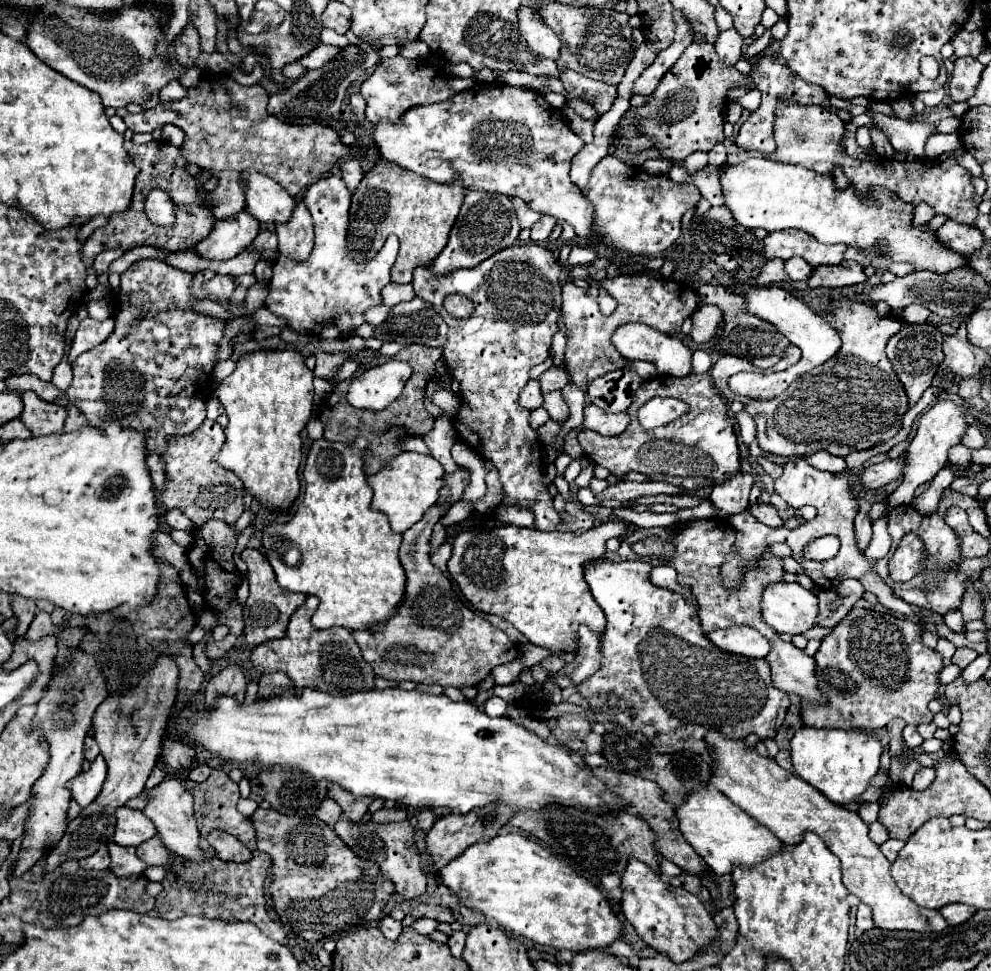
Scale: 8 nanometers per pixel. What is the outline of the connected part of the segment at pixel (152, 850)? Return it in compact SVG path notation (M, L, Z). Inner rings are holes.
M159 835L151 837L141 847L137 847L137 855L145 861L145 865L165 865L167 861L167 849L161 843Z

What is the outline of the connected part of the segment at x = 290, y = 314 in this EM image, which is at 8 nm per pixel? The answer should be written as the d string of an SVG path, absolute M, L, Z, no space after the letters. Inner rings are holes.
M337 175L325 177L313 183L305 195L303 203L313 215L315 223L315 247L311 257L305 263L295 263L283 255L273 263L271 291L265 299L267 309L275 315L285 317L287 325L295 331L307 331L311 337L335 339L339 335L351 335L361 323L365 323L363 313L371 305L381 305L381 289L391 283L389 271L395 263L399 241L395 235L389 235L383 249L375 259L367 263L355 263L347 253L347 225L349 225L349 205L351 193L345 187L345 181Z

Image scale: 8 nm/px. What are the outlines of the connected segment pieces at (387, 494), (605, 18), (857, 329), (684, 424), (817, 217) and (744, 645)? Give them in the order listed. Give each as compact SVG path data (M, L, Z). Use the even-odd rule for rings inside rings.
M399 453L389 461L389 469L381 469L373 475L367 475L367 483L373 489L371 507L383 515L387 515L391 529L395 533L405 533L411 525L421 521L425 511L437 503L439 489L443 485L445 469L431 455L419 453Z
M563 3L543 5L539 13L561 39L561 57L557 61L559 69L571 69L609 85L621 83L635 51L635 45L631 43L631 27L627 25L627 13L617 13L613 7L573 7Z
M833 297L833 299L827 303L825 311L821 311L821 317L830 323L831 326L837 330L837 333L839 333L839 337L841 337L841 349L837 351L837 357L831 357L829 361L825 361L825 365L819 365L819 367L811 369L809 373L801 375L799 379L795 379L795 381L793 381L779 397L775 397L775 399L769 399L769 401L757 401L757 399L751 399L751 397L737 397L737 399L745 405L745 411L747 411L747 413L753 417L753 421L757 423L757 441L759 441L759 447L761 447L763 451L767 451L767 453L773 453L773 455L785 455L785 457L807 457L807 455L811 455L811 453L823 449L823 451L829 451L831 455L845 457L847 453L853 453L853 451L871 449L871 447L875 447L875 445L879 445L879 443L883 443L883 441L889 441L891 437L895 437L895 435L899 433L899 429L901 429L901 417L903 417L903 415L907 413L907 409L909 409L905 389L903 389L901 381L897 379L897 375L893 373L893 367L891 367L891 363L889 363L887 355L885 355L885 345L887 345L889 337L893 337L897 331L901 331L903 327L907 327L907 321L901 319L901 317L897 317L897 315L879 317L873 305L865 305L865 303L853 301L853 299L849 299L849 297ZM783 409L785 409L787 413L793 413L793 419L791 419L791 417L789 417L789 419L787 419L787 417L785 417L785 419L779 417L779 413L781 413Z
M709 373L689 375L685 379L655 377L643 381L637 391L641 391L641 401L634 400L628 408L631 423L621 435L603 437L593 431L579 433L577 439L585 455L591 457L593 463L607 467L617 479L625 479L627 473L635 471L647 475L647 479L651 481L665 481L677 485L685 493L691 493L711 483L721 485L721 481L729 481L733 473L741 471L735 427L727 415L727 407L723 403L721 393L713 387L713 379ZM655 395L669 395L685 401L689 405L689 413L677 419L677 423L669 423L665 427L645 431L637 421L637 409Z
M763 157L749 159L735 167L723 165L719 167L719 179L727 201L725 205L737 223L747 229L761 227L765 231L777 231L793 227L813 235L825 245L843 243L861 251L877 251L877 245L885 243L889 259L911 263L915 271L949 273L967 267L967 257L935 241L933 229L913 225L913 205L901 201L893 191L873 187L869 189L873 203L865 203L853 185L843 191L837 189L833 175L819 175L801 165L785 165Z
M733 625L729 629L713 631L709 633L709 639L723 651L735 653L735 655L745 655L745 657L765 657L771 649L769 641L757 633L757 629L747 627L747 625Z

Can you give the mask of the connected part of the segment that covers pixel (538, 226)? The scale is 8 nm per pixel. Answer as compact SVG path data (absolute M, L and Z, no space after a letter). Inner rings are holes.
M541 217L533 227L531 227L531 241L545 241L553 227L557 225L557 221L553 217Z

